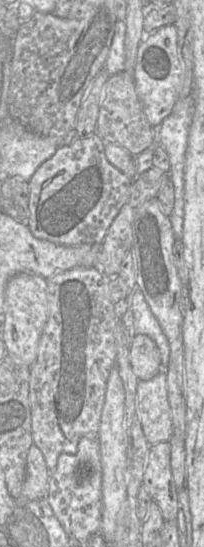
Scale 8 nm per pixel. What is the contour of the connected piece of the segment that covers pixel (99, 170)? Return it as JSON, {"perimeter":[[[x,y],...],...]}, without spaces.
{"perimeter":[[[94,132],[72,144],[58,147],[55,154],[43,162],[28,182],[29,216],[27,226],[32,235],[62,246],[100,245],[112,221],[127,203],[132,179],[111,165],[106,159],[104,142]]]}

